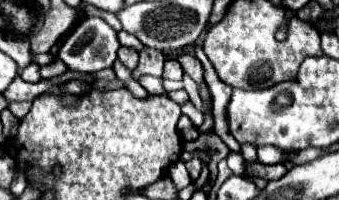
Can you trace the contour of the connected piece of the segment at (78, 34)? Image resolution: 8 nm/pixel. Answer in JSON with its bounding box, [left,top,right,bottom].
[59,16,121,72]

